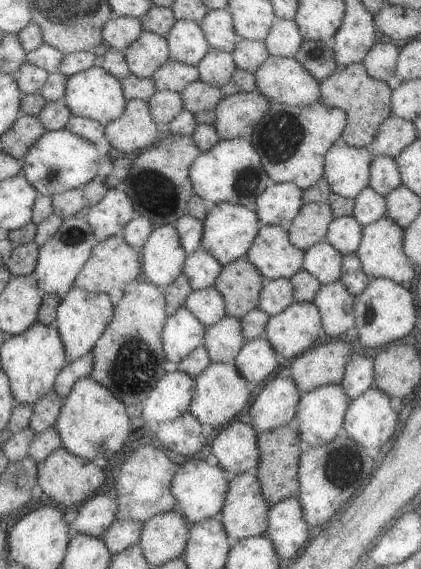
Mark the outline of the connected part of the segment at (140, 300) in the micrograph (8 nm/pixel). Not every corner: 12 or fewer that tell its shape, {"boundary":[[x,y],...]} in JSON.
{"boundary":[[123,292],[91,350],[91,380],[139,406],[175,365],[164,294]]}

